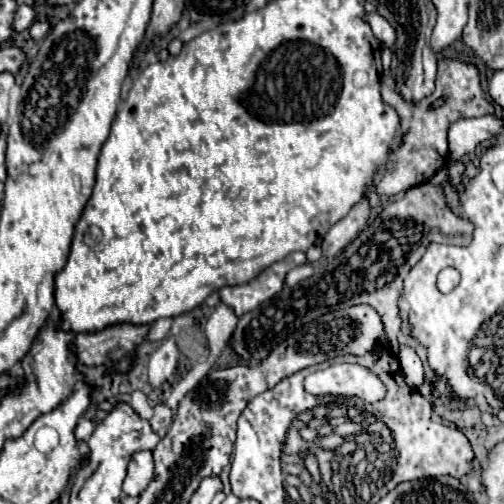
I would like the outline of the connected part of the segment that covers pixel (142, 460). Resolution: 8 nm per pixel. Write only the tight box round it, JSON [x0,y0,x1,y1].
[123,451,153,495]

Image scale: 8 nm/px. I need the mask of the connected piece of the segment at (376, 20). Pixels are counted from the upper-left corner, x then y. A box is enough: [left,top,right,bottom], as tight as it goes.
[365,13,397,49]

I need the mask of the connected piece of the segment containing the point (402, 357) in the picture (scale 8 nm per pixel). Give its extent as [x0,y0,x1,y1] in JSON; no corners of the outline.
[397,345,423,387]

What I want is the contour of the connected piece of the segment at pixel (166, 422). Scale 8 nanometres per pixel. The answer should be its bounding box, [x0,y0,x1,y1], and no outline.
[149,403,173,437]

